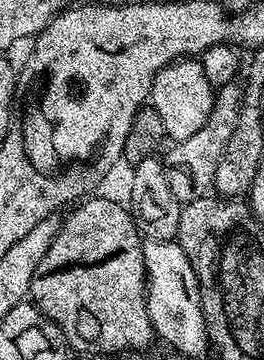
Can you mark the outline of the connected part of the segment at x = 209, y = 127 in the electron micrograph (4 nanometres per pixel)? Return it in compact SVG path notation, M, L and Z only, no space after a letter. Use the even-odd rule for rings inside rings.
M235 79L217 86L214 94L214 106L208 119L196 131L196 135L188 135L188 139L174 141L171 149L164 156L166 174L170 177L170 186L176 199L183 203L195 201L207 196L214 189L214 180L219 163L226 155L226 148L232 139L232 131L236 131L236 123L240 119L242 100L246 94L243 82Z

